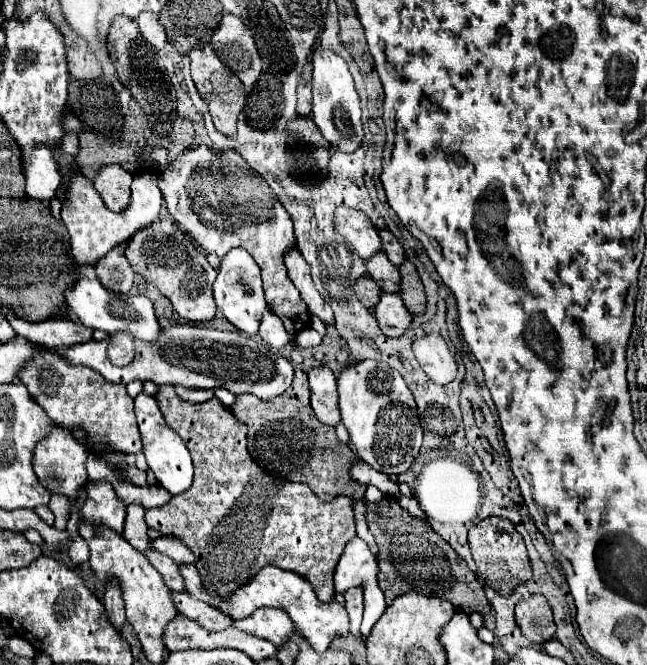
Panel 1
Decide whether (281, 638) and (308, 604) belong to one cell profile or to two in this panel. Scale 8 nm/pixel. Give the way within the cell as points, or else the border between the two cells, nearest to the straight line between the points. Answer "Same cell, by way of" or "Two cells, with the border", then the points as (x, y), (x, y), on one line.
Two cells, with the border (234, 620), (249, 617), (259, 608), (280, 608), (288, 612), (289, 618), (293, 621), (293, 626), (296, 626), (297, 634)

